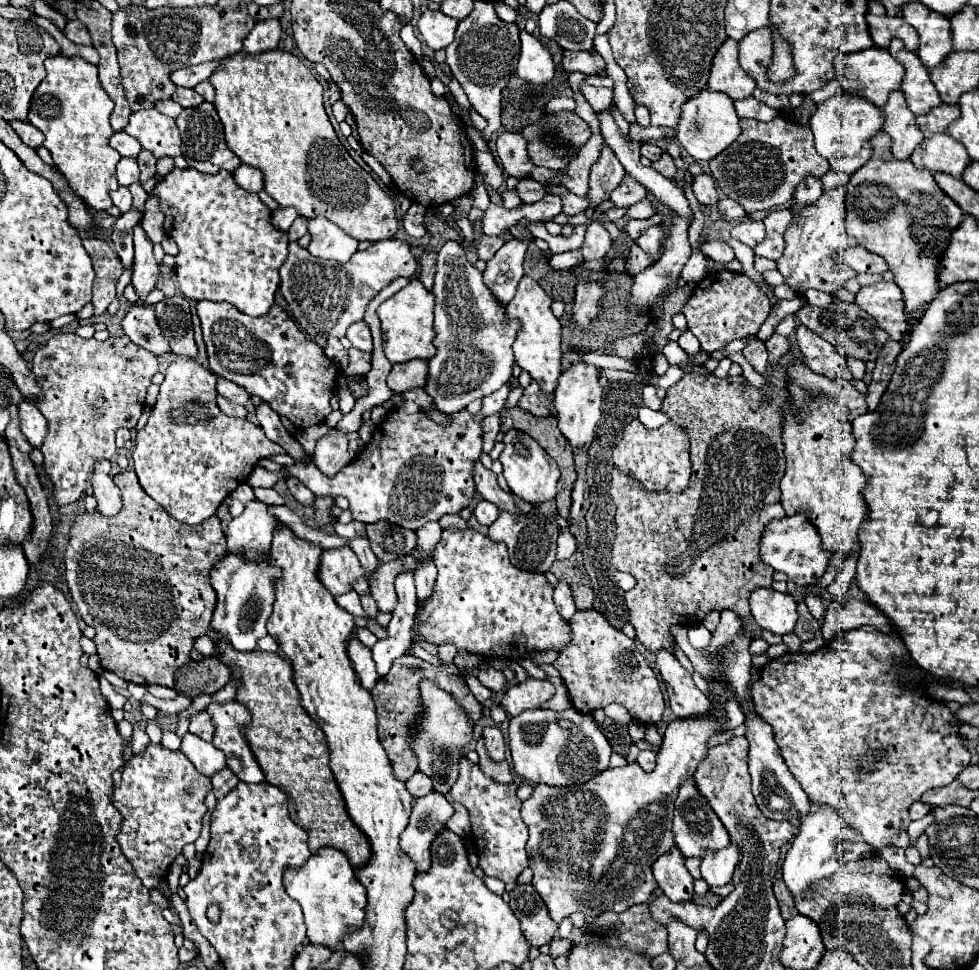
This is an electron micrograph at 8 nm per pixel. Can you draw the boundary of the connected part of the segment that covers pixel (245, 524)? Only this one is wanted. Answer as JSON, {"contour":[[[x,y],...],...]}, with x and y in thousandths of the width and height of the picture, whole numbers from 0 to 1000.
{"contour":[[[260,514],[250,521],[246,533],[236,533],[230,547],[232,566],[248,568],[252,576],[265,578],[275,568],[283,541],[285,535],[275,529],[275,523]]]}

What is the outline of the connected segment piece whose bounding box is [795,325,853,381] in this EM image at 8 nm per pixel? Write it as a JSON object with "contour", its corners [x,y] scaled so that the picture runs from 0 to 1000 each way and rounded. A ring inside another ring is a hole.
{"contour":[[[822,335],[814,337],[812,352],[816,356],[816,362],[818,362],[818,368],[820,368],[822,376],[830,385],[847,389],[851,393],[857,393],[857,391],[859,393],[869,393],[871,391],[863,368],[857,366],[847,352],[828,343]]]}

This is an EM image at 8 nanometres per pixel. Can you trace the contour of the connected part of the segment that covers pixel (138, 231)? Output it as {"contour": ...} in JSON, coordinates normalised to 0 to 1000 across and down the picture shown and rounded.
{"contour":[[[138,232],[138,265],[136,265],[136,284],[134,284],[134,296],[138,298],[142,310],[148,312],[150,304],[160,296],[162,288],[162,273],[156,267],[156,253],[148,244],[148,238],[144,232]]]}

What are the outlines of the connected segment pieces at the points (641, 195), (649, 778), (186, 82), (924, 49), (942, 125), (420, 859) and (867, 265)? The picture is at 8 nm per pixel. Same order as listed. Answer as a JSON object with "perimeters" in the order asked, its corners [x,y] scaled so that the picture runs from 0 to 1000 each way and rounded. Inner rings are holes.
{"perimeters":[[[[638,178],[634,191],[624,199],[624,207],[630,213],[645,213],[655,205],[659,205],[659,199],[661,199],[659,193],[651,185],[647,185],[642,178]]],[[[730,731],[724,739],[683,745],[677,758],[675,774],[671,776],[671,791],[667,797],[659,797],[651,787],[640,787],[632,793],[622,791],[618,797],[612,797],[593,809],[561,811],[553,807],[544,811],[542,822],[532,830],[532,844],[540,853],[536,875],[540,881],[540,896],[544,898],[542,912],[557,929],[567,952],[573,952],[585,941],[610,945],[610,941],[616,939],[638,939],[645,933],[663,931],[667,927],[671,908],[667,906],[665,892],[689,871],[685,846],[692,813],[704,799],[710,797],[712,789],[722,776],[722,762],[739,754],[736,745],[736,735]]],[[[211,63],[211,65],[205,65],[205,67],[193,67],[193,69],[187,69],[187,71],[181,71],[179,75],[173,77],[173,81],[181,88],[181,90],[191,90],[191,92],[197,92],[201,86],[209,84],[216,79],[216,75],[220,71],[224,71],[224,63]]],[[[928,1],[920,7],[922,20],[933,26],[939,34],[937,57],[947,71],[959,67],[971,53],[971,28],[969,20],[961,13],[955,13],[941,1]]],[[[957,108],[949,116],[939,119],[937,127],[943,135],[945,141],[951,141],[953,137],[963,137],[971,125],[980,121],[980,110],[978,108]]],[[[438,818],[422,826],[422,838],[416,855],[410,861],[410,875],[424,888],[428,898],[440,892],[440,869],[457,855],[457,844],[463,840],[463,830],[450,818]]],[[[873,253],[871,257],[863,257],[863,261],[859,261],[859,269],[863,269],[875,281],[898,281],[900,284],[906,279],[904,267],[896,265],[894,261],[888,261],[879,253]]]]}

